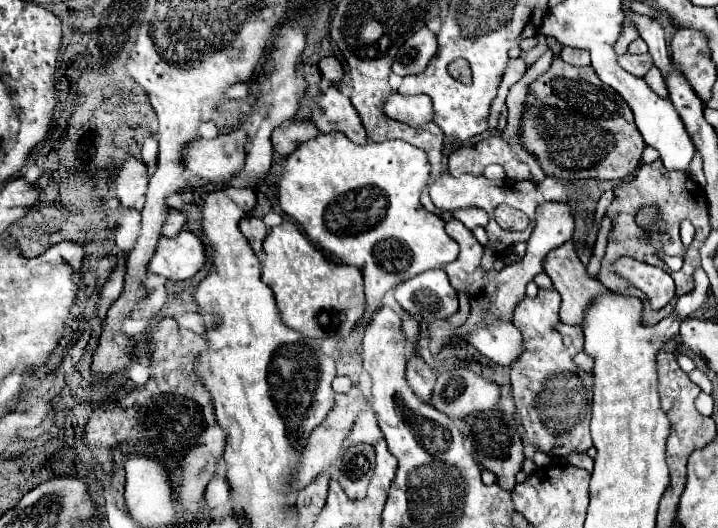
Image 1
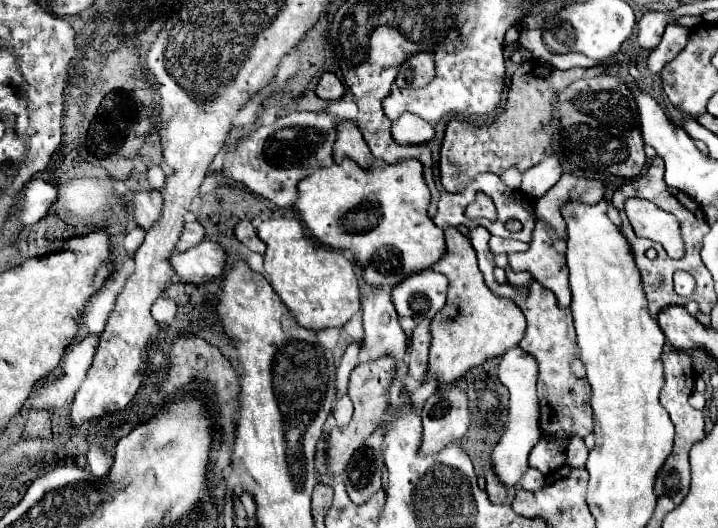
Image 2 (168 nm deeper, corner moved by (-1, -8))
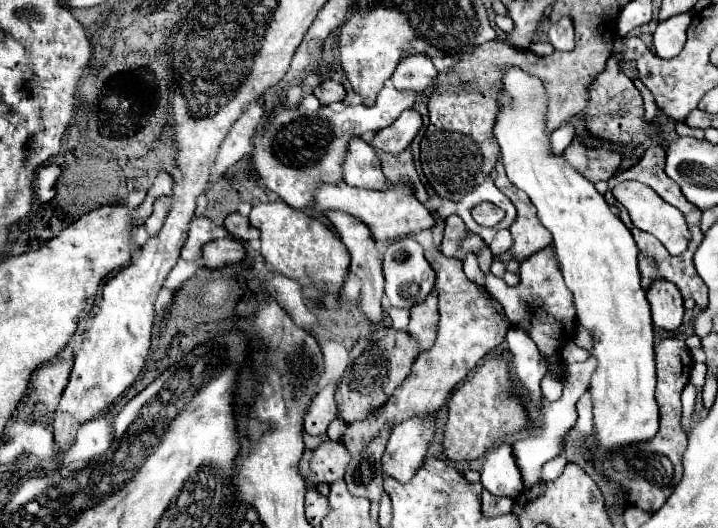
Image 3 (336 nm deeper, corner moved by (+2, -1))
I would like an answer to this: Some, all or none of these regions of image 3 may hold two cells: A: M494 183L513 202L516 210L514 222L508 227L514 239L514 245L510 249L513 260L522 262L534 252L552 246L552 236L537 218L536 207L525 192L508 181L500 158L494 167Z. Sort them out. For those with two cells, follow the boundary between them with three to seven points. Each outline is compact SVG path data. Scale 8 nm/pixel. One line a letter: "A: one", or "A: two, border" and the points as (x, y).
A: one

